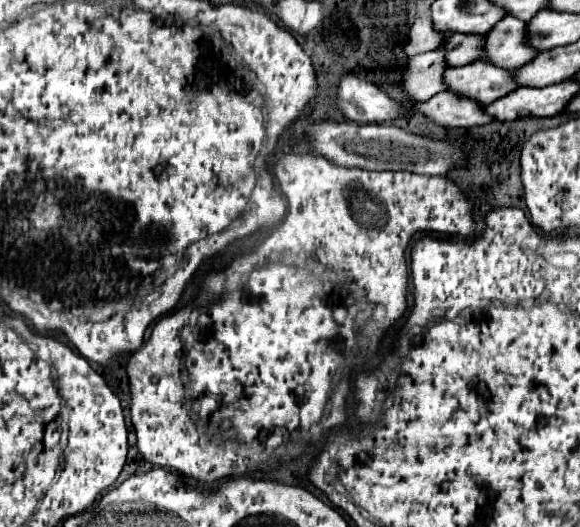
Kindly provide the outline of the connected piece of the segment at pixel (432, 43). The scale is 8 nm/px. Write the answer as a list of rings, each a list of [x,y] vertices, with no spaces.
[[[430,17],[416,19],[416,23],[408,29],[408,41],[404,45],[404,53],[408,57],[412,57],[412,55],[434,51],[442,45],[444,37],[446,37],[446,33],[438,33],[438,31],[432,29]]]

